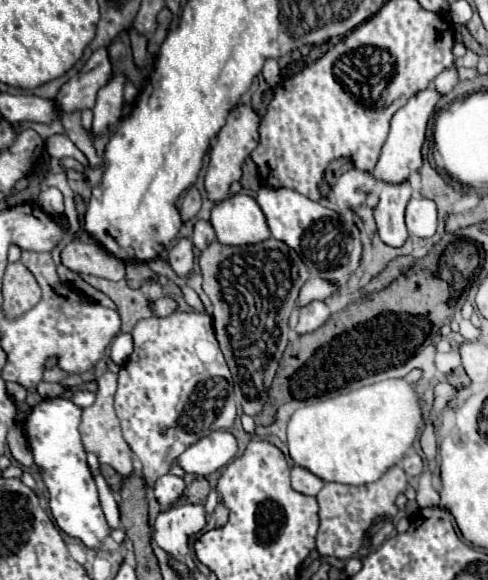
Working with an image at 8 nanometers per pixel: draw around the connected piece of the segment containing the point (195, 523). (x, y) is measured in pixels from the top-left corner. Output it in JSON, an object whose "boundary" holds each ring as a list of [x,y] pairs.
{"boundary":[[[201,505],[171,507],[157,515],[153,543],[177,559],[189,553],[189,537],[195,537],[203,527],[205,511]]]}

